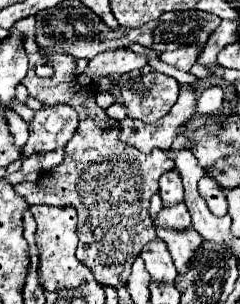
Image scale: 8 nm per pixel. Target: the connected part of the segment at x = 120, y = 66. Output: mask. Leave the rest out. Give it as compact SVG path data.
M123 48L107 50L107 52L97 54L93 60L89 60L85 74L91 80L97 80L97 78L109 76L109 74L125 74L125 72L141 70L147 62L149 62L149 58L145 54L135 54L135 52L123 50Z

